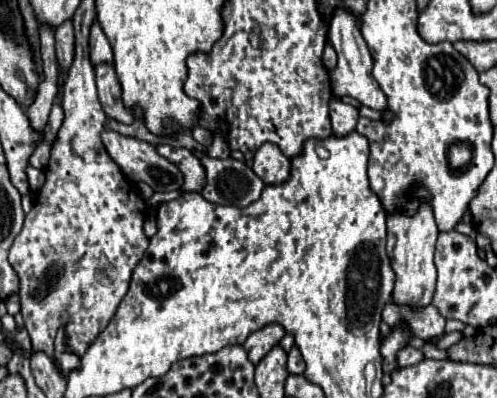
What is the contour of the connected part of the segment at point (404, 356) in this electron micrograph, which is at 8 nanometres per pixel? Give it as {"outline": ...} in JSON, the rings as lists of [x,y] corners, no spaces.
{"outline":[[[405,346],[397,352],[397,366],[403,368],[403,366],[413,366],[415,362],[423,360],[423,354],[417,350],[417,348],[411,348],[411,346]]]}

